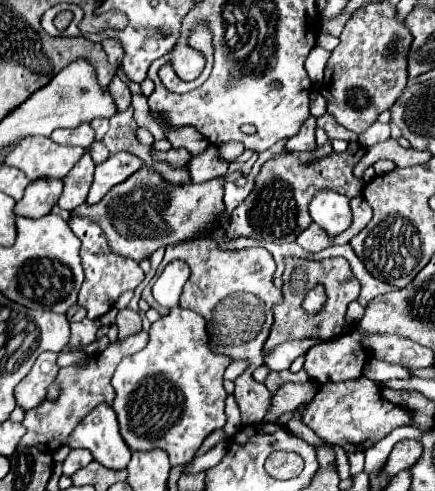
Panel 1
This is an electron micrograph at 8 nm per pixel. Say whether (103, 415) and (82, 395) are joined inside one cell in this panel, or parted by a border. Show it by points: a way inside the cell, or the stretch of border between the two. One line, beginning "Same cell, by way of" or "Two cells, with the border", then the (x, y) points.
Two cells, with the border (67, 445), (67, 439), (70, 439), (75, 427), (91, 411), (94, 411), (96, 406), (103, 403), (113, 405)

